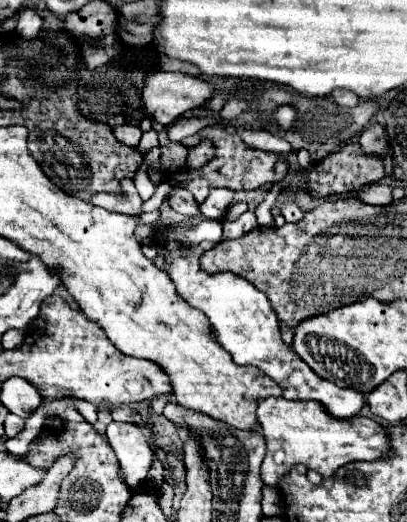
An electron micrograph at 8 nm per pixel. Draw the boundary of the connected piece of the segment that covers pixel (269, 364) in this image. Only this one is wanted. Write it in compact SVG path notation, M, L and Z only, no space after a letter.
M156 225L154 229L154 245L158 255L154 265L168 273L174 281L178 295L200 309L212 323L218 343L232 355L236 365L254 365L272 377L284 391L290 391L292 401L318 401L326 405L326 411L336 419L352 419L358 415L366 403L364 395L358 391L342 389L332 381L318 377L280 337L280 327L276 313L268 301L268 297L258 291L250 281L236 273L206 273L200 267L202 247L192 245L184 239L184 235L172 235L168 227Z

